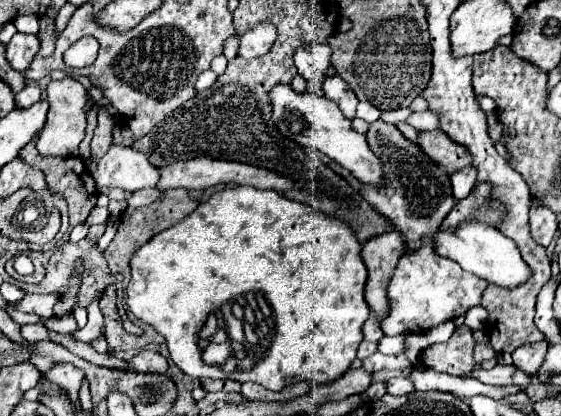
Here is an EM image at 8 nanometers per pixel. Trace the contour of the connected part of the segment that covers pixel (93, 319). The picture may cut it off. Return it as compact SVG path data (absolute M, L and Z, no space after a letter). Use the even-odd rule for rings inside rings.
M95 299L87 308L88 318L86 326L73 333L75 339L85 343L91 343L94 339L102 335L104 328L104 318L99 308L100 299Z

